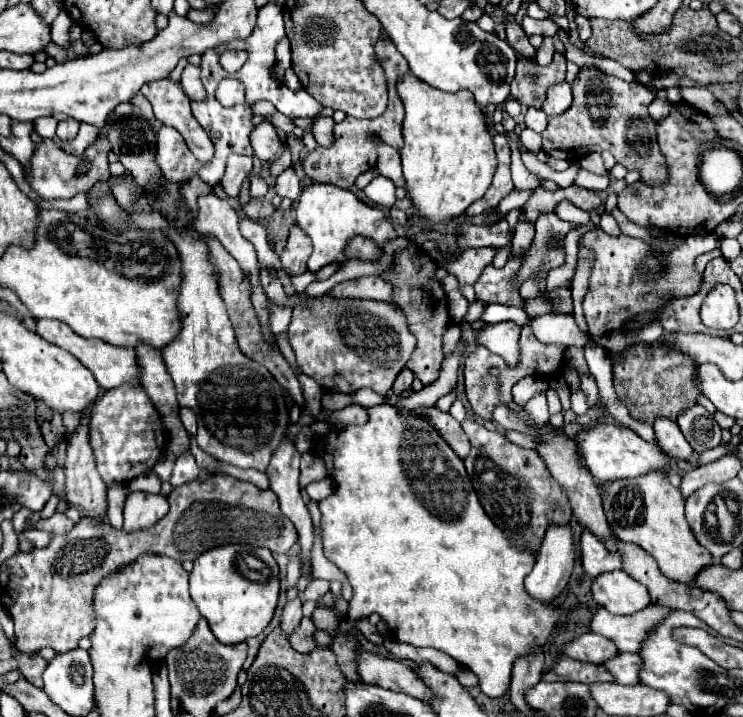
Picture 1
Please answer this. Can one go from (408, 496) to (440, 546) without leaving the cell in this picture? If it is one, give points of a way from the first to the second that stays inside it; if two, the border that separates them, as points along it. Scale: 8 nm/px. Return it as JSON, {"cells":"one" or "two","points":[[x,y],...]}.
{"cells":"one","points":[[423,527]]}

